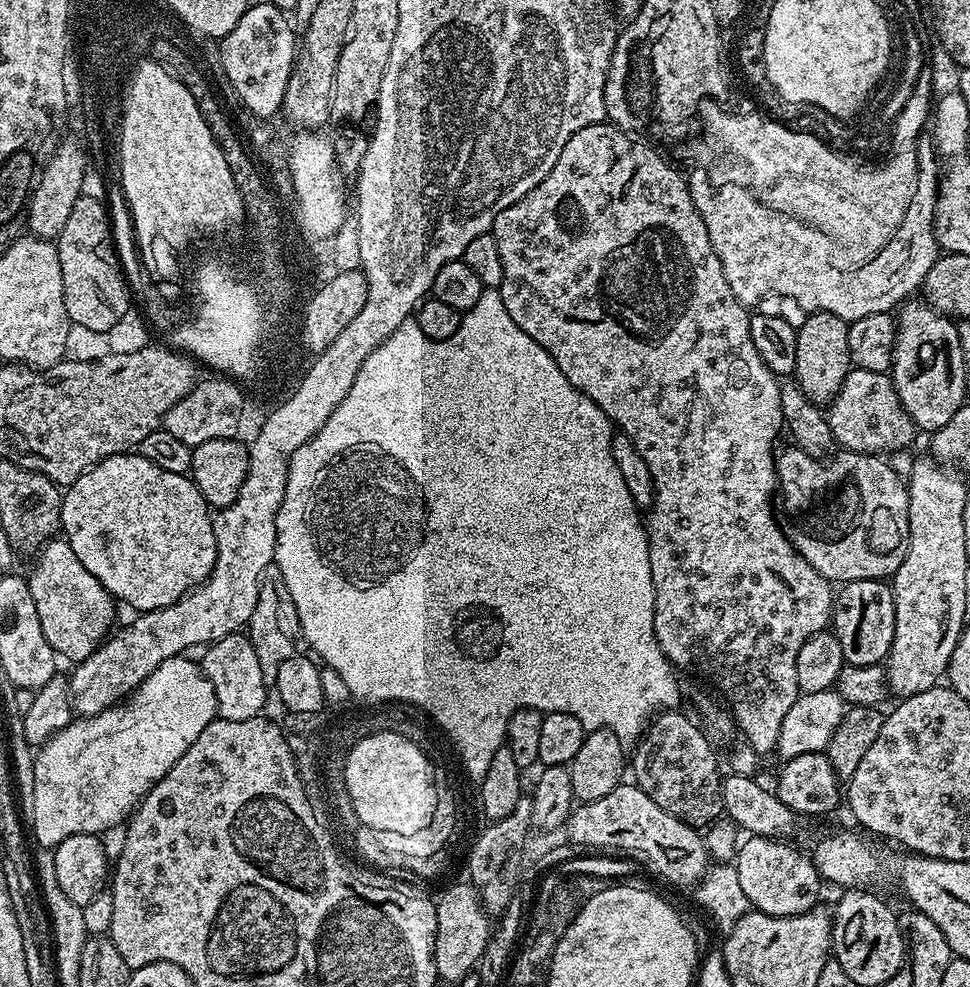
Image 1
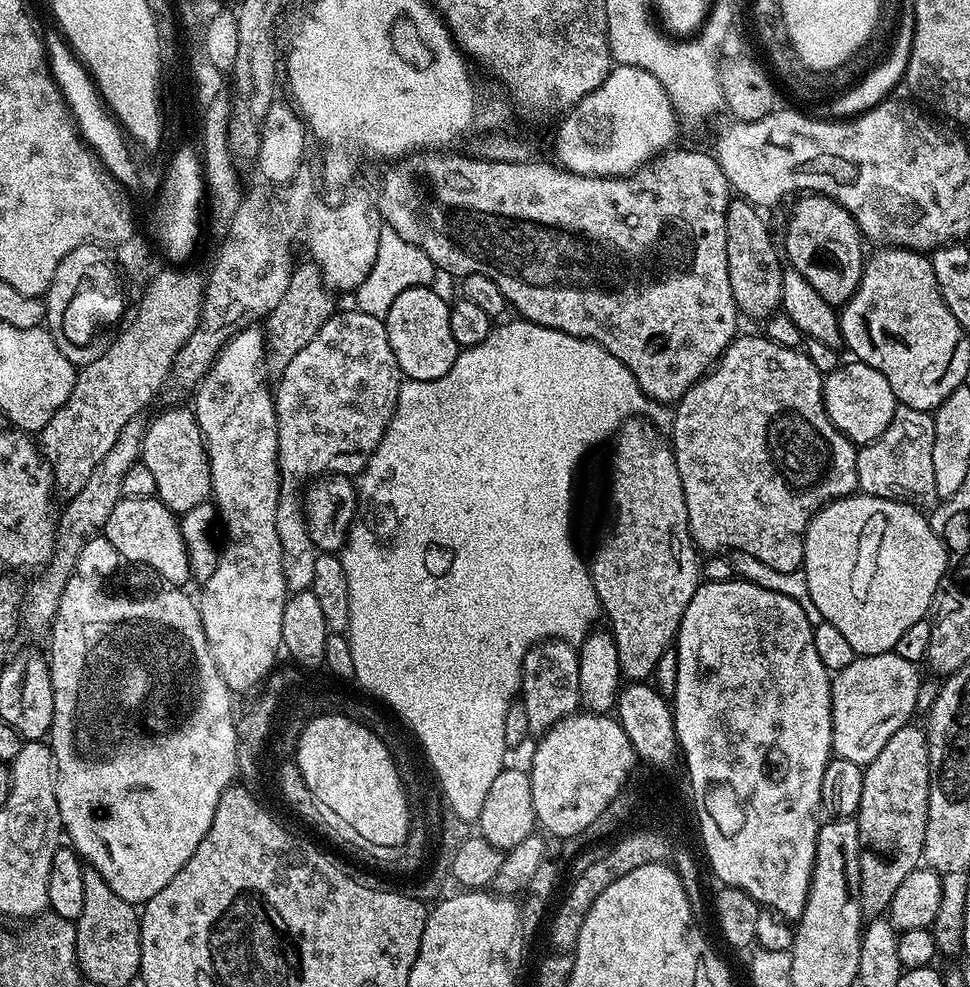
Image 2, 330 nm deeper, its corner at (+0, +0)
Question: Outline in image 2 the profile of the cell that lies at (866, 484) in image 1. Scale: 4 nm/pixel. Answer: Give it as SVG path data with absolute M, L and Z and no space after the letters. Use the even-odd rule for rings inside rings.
M763 334L757 336L737 335L731 346L720 355L718 363L709 368L708 373L696 384L691 384L686 394L675 405L676 417L672 420L670 447L676 456L678 478L682 478L682 490L688 511L688 530L699 541L701 553L716 552L720 547L732 552L745 552L774 570L797 571L804 563L804 532L808 529L812 516L832 500L851 496L857 491L858 470L856 469L857 445L852 443L836 428L824 409L824 379L814 362L800 348L791 348L768 339Z

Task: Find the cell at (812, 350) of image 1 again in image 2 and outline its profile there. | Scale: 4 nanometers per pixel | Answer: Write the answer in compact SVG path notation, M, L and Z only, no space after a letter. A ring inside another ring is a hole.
M804 194L797 200L800 201L793 206L784 228L783 255L796 275L806 278L828 304L843 306L856 293L864 273L866 244L860 235L860 227L831 196Z

